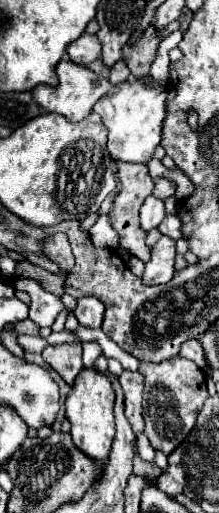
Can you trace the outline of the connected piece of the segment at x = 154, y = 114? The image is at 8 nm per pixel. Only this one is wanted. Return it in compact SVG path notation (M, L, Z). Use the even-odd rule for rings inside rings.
M123 81L113 85L113 89L95 103L93 111L101 115L107 127L107 149L113 161L149 163L155 147L161 143L163 119L167 115L167 89L141 81Z

